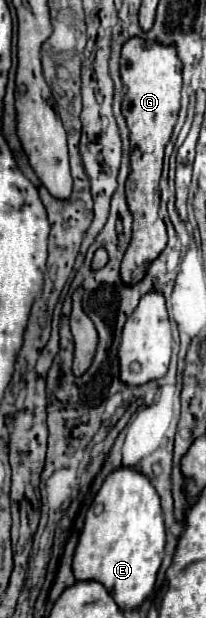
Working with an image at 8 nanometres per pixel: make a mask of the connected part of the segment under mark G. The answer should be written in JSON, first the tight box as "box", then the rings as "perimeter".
{"box":[121,37,181,285],"perimeter":[[[133,37],[121,49],[121,79],[127,87],[121,111],[129,127],[129,143],[131,143],[131,173],[125,181],[127,205],[133,215],[133,239],[125,257],[121,261],[121,281],[125,285],[139,283],[145,277],[151,261],[159,257],[159,253],[167,245],[167,229],[163,219],[157,215],[159,211],[159,177],[163,167],[163,151],[173,133],[179,113],[179,97],[181,97],[181,61],[175,53],[175,47],[169,45],[147,45],[147,41]]]}

